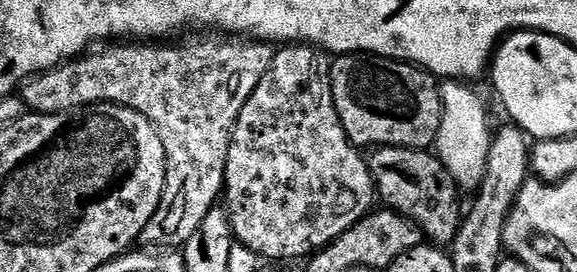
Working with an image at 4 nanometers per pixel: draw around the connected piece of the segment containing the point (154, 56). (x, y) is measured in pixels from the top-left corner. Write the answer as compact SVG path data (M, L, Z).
M190 34L186 38L187 40L183 44L170 44L174 42L106 42L64 64L57 64L55 68L49 68L48 71L42 72L38 76L31 76L20 88L21 98L30 112L56 114L57 112L73 112L76 108L88 108L95 104L119 104L144 114L144 118L153 122L166 155L166 185L162 191L160 206L154 217L148 222L148 226L144 226L140 240L141 243L146 243L143 245L153 246L158 250L178 250L185 246L188 238L192 238L192 234L196 234L196 226L200 226L200 222L204 222L204 214L208 214L208 210L212 210L219 203L226 183L226 163L228 162L230 139L234 133L236 122L240 118L240 110L244 110L244 102L248 102L248 98L252 98L252 90L256 90L256 86L260 86L260 78L264 78L264 74L272 66L275 54L275 49L269 43L233 34Z

